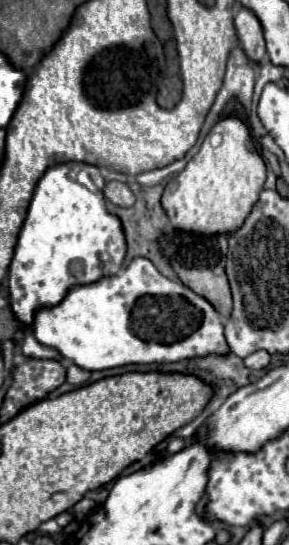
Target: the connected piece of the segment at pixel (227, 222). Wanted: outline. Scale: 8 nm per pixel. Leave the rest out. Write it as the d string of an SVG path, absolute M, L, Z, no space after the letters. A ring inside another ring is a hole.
M227 114L213 124L205 136L201 150L187 162L183 172L171 178L165 186L161 204L179 230L197 234L231 234L245 222L249 210L259 198L265 184L265 162L255 150L247 124L237 114Z

